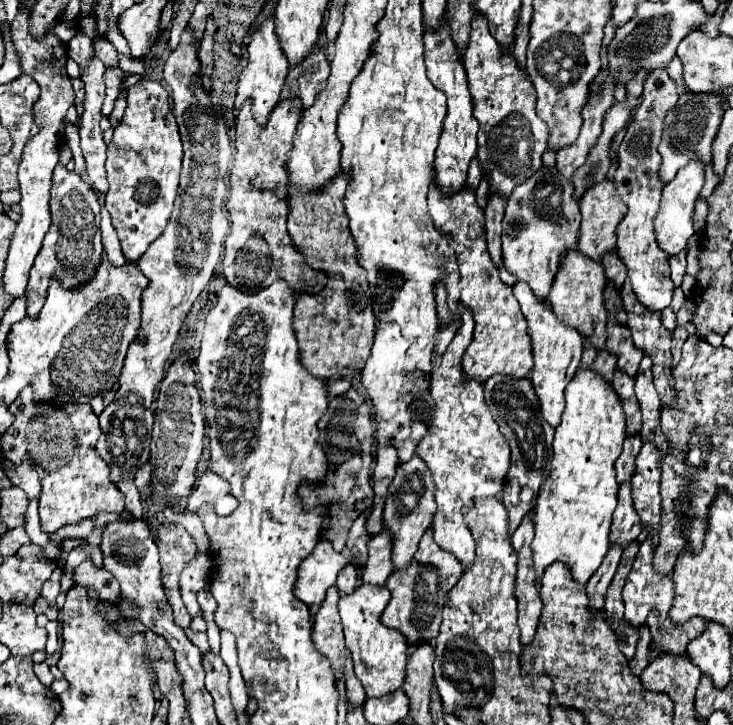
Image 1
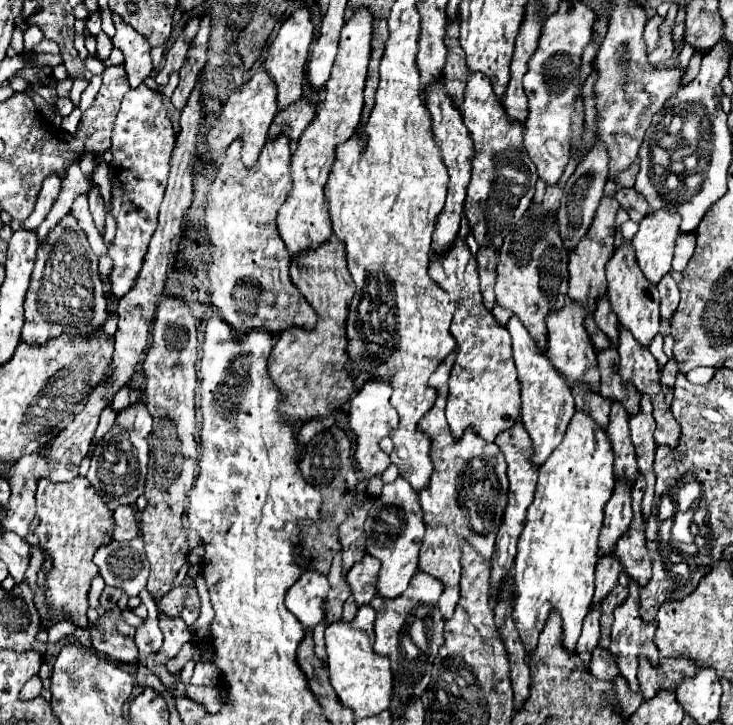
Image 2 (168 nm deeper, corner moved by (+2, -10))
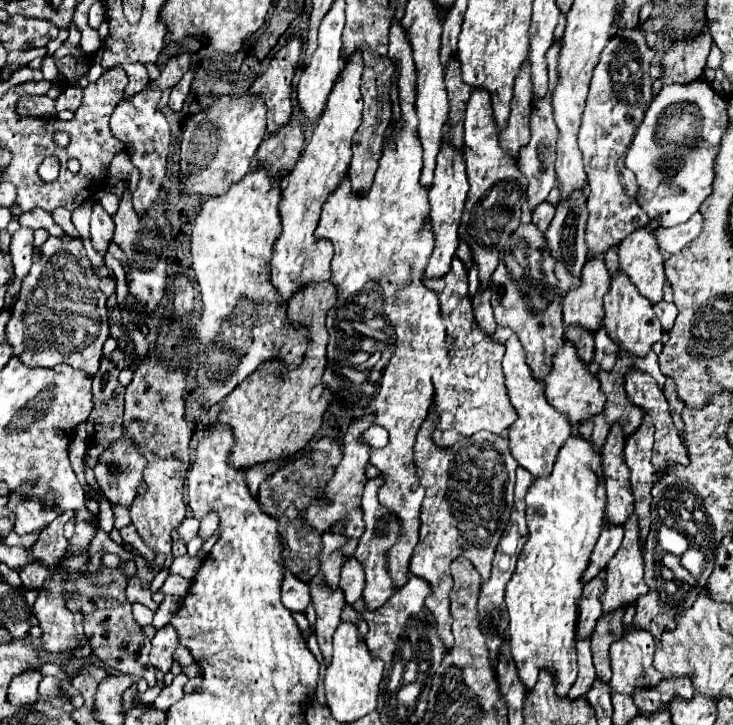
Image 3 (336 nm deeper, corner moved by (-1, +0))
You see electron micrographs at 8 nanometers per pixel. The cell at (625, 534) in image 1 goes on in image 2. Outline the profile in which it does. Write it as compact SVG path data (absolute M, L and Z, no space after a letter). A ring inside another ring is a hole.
M613 555L601 559L597 563L597 571L595 571L595 595L593 595L593 603L591 607L599 605L617 585L621 573L621 565L617 563L617 559L613 559Z

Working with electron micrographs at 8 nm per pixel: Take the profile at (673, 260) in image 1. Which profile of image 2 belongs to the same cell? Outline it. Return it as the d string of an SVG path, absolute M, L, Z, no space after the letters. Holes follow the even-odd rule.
M665 275L661 279L661 283L657 285L659 289L659 295L661 295L661 309L659 309L659 315L661 315L661 321L665 319L671 319L675 309L677 309L677 303L679 303L679 289L677 289L677 283L673 281L671 275Z

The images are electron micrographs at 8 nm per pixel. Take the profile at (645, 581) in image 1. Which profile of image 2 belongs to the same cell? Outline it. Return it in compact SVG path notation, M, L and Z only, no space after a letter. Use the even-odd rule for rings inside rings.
M629 583L629 597L627 601L617 607L615 611L615 621L613 621L613 627L611 627L611 655L615 657L615 663L619 667L619 675L627 679L629 683L629 689L633 693L639 691L637 687L637 665L639 665L639 657L643 655L653 667L657 667L661 663L661 657L657 655L657 647L653 643L653 635L655 635L655 623L645 623L639 615L639 587L635 583Z

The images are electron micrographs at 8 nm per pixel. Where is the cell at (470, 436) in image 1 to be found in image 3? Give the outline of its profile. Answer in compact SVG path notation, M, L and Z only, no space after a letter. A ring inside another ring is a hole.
M432 405L414 445L420 485L426 487L426 497L420 513L420 541L410 559L410 571L424 577L432 585L434 593L428 597L426 605L436 617L442 641L446 647L452 647L454 641L450 633L452 617L448 611L448 593L452 591L454 579L450 575L450 563L464 553L480 571L482 581L490 577L490 563L514 505L514 479L518 465L508 449L506 437L480 431L460 441L460 489L450 489L454 453L450 449L438 449L432 441L436 419L438 409Z

